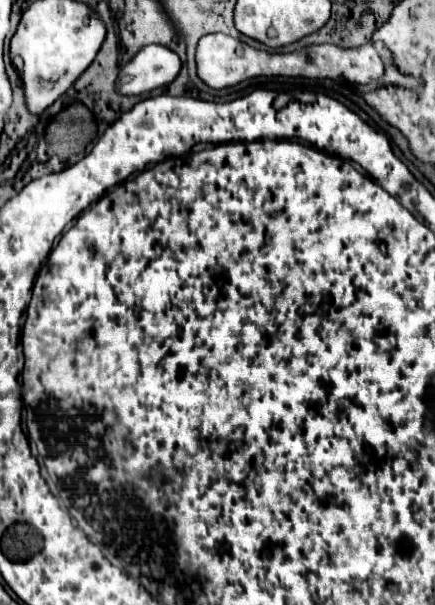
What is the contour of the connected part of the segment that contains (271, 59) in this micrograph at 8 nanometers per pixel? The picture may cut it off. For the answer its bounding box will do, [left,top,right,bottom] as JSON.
[197,34,383,88]

